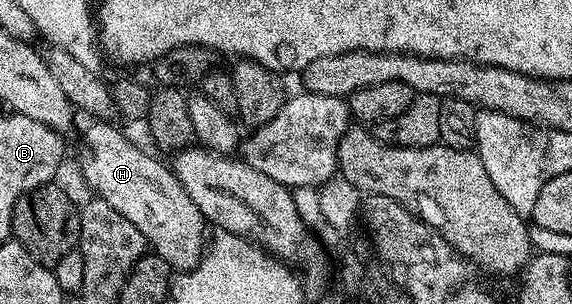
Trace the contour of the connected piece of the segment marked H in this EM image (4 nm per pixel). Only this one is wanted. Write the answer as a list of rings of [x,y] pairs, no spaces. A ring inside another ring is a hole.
[[[92,122],[88,133],[84,136],[84,144],[88,147],[88,153],[84,156],[84,180],[93,188],[99,199],[110,202],[122,218],[134,222],[138,230],[142,230],[147,247],[155,255],[162,257],[164,261],[177,273],[189,272],[203,258],[206,251],[206,236],[204,240],[204,228],[206,221],[198,206],[186,194],[186,190],[178,182],[175,172],[167,163],[155,160],[148,152],[142,152],[132,140],[122,136],[112,122]]]

